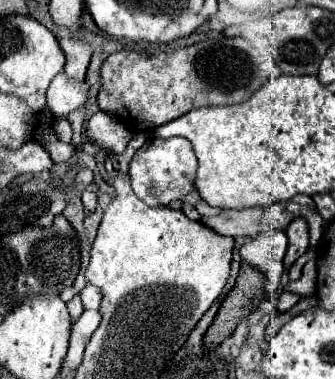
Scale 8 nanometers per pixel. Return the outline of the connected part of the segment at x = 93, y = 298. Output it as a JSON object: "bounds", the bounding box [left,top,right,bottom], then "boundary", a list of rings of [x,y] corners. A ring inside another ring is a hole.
{"bounds":[80,284,102,310],"boundary":[[[88,284],[88,286],[80,292],[80,298],[82,298],[82,306],[84,306],[84,308],[94,308],[94,310],[98,310],[100,300],[102,300],[102,290],[96,288],[96,286],[92,286],[92,284]]]}

